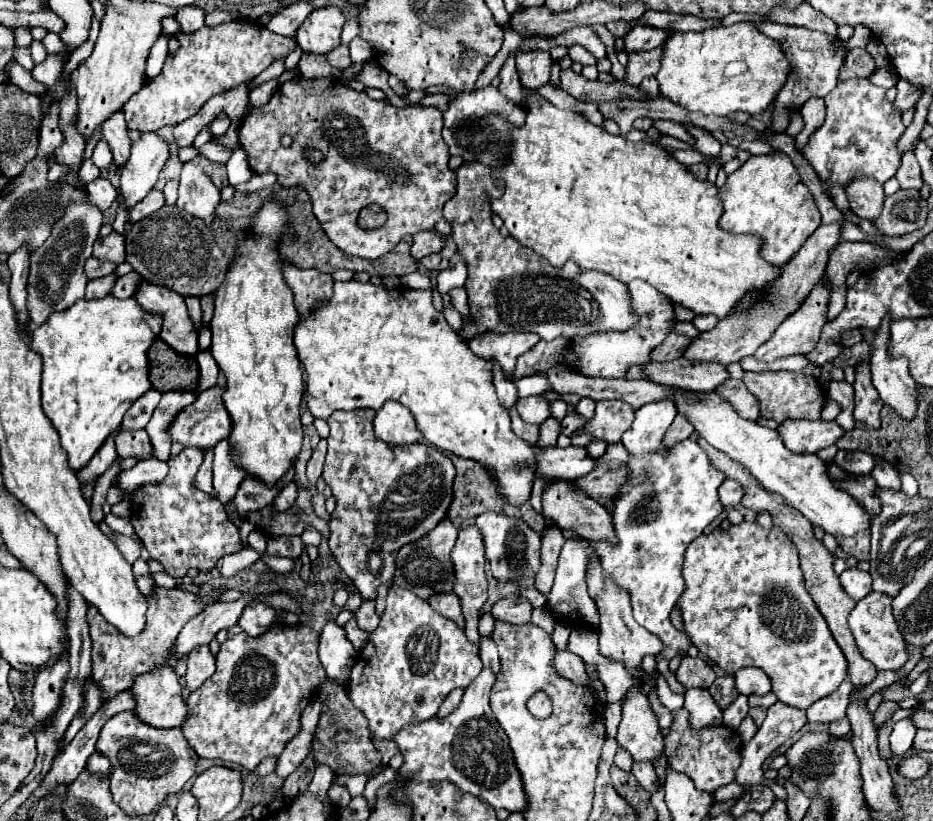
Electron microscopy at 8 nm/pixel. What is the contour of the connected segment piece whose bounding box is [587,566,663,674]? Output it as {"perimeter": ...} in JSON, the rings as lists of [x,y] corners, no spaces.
{"perimeter":[[[591,566],[591,574],[587,574],[587,586],[589,586],[589,596],[595,600],[601,614],[599,652],[611,660],[621,662],[627,672],[637,674],[641,660],[647,654],[657,654],[659,650],[663,650],[663,642],[655,638],[655,634],[651,634],[649,630],[643,630],[643,626],[639,626],[633,620],[627,594],[623,594],[621,590],[615,590],[615,584],[611,582],[611,578],[607,578],[607,574],[603,574],[603,570],[599,570],[599,566]]]}

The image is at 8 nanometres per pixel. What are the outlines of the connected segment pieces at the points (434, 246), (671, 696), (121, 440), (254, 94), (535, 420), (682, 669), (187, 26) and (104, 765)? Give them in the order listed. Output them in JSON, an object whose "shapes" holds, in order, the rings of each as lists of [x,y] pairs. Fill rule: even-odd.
{"shapes":[[[[431,230],[431,232],[419,232],[413,236],[413,246],[411,246],[411,254],[421,260],[423,256],[429,256],[429,254],[435,254],[435,252],[441,252],[445,246],[445,236],[437,230]]],[[[657,674],[657,694],[660,702],[672,712],[683,707],[684,695],[672,692],[663,674]]],[[[145,430],[137,432],[119,432],[115,438],[117,444],[117,454],[123,458],[139,458],[139,460],[151,460],[155,458],[151,452],[151,440]]],[[[277,78],[271,80],[271,82],[261,84],[261,86],[255,88],[255,90],[251,90],[251,92],[249,92],[249,106],[251,106],[253,110],[263,108],[265,104],[269,104],[269,98],[271,98],[271,94],[273,94],[275,90],[277,90]]],[[[542,395],[518,399],[516,408],[523,422],[531,422],[531,424],[541,424],[545,418],[551,416],[549,402]]],[[[683,656],[681,666],[675,672],[677,680],[689,690],[689,688],[709,688],[715,680],[713,668],[703,658],[691,658]]],[[[185,6],[177,12],[177,22],[181,24],[183,34],[193,34],[205,24],[205,12],[197,6]]],[[[93,752],[87,760],[87,770],[91,774],[99,774],[101,780],[109,780],[111,778],[111,762],[107,758],[103,758],[101,752]]]]}

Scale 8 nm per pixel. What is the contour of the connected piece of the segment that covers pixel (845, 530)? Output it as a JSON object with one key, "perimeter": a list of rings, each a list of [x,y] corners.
{"perimeter":[[[679,392],[681,396],[677,396],[677,410],[691,418],[697,434],[713,448],[743,464],[763,484],[765,490],[783,496],[783,500],[791,508],[799,510],[813,526],[823,528],[825,534],[835,538],[853,538],[871,528],[867,510],[851,494],[835,486],[827,474],[827,464],[819,460],[817,454],[791,454],[777,430],[759,426],[753,420],[743,420],[723,398],[715,396],[713,392],[705,394],[703,400],[699,400],[693,392]]]}

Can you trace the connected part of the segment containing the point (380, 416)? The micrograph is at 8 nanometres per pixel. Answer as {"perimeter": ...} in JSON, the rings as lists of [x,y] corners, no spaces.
{"perimeter":[[[387,400],[377,412],[373,428],[375,436],[389,444],[413,444],[423,438],[415,426],[415,420],[411,418],[411,412],[405,406],[399,406],[399,402],[391,400]]]}

